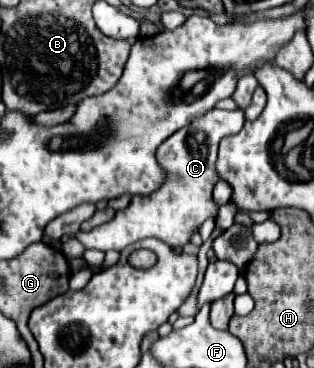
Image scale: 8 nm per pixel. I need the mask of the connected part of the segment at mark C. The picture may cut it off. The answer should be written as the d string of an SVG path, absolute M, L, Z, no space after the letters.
M210 110L206 116L200 116L192 124L180 128L170 138L166 138L156 152L156 160L166 172L164 184L148 196L134 196L128 208L118 210L110 222L96 226L89 232L79 230L75 237L86 248L96 248L102 252L108 250L122 252L126 246L144 238L164 240L164 244L168 244L170 248L186 246L192 234L202 226L206 218L218 216L218 204L212 196L212 188L218 182L216 172L218 144L222 138L240 132L242 126L244 126L242 110L234 112Z

